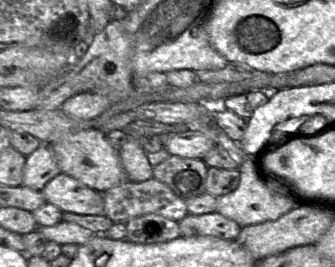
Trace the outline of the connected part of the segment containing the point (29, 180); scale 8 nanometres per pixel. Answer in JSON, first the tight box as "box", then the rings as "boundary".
{"box":[22,143,61,191],"boundary":[[[42,143],[27,157],[22,186],[41,191],[55,176],[61,173],[50,144]]]}

